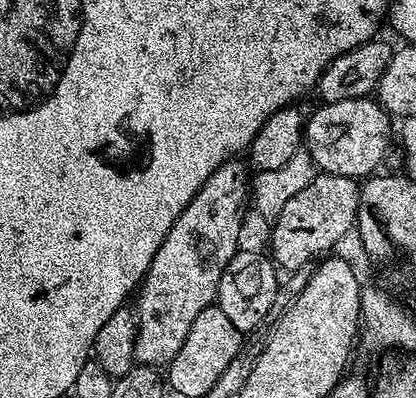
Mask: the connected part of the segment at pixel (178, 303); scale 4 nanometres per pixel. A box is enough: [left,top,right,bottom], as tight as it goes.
[133,158,249,369]

